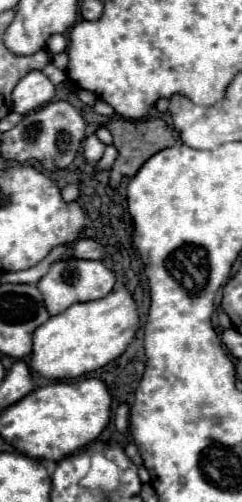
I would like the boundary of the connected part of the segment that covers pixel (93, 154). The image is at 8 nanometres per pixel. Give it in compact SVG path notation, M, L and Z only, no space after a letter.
M97 134L87 136L87 140L85 140L85 146L83 146L83 148L85 148L85 150L83 150L83 154L85 154L85 158L87 158L89 162L99 160L99 158L101 158L101 154L105 152L105 144L97 138Z

